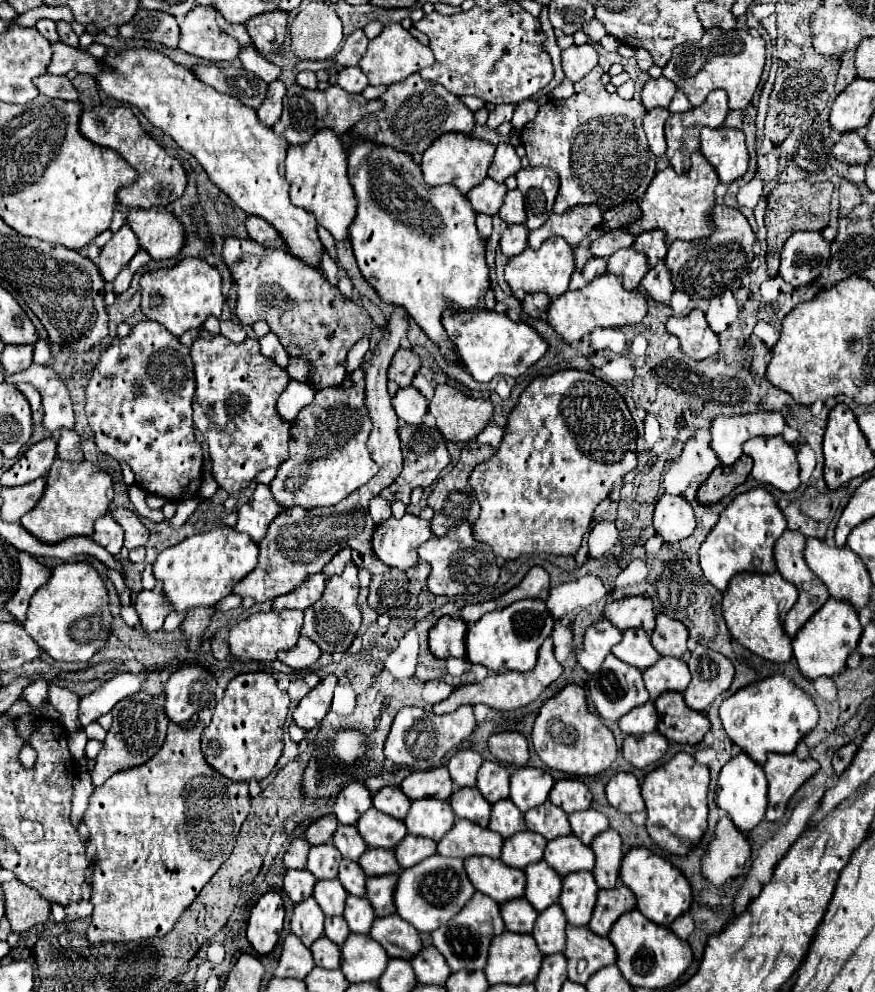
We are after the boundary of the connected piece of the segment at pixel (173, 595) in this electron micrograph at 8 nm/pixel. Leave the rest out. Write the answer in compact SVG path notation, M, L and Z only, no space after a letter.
M223 525L199 535L191 535L159 553L157 561L153 563L153 571L155 577L163 581L163 591L175 605L175 611L189 611L187 619L181 623L181 629L185 631L187 641L191 641L191 649L199 649L201 645L201 635L207 629L211 615L215 613L211 605L227 597L231 587L255 569L257 551L257 543L251 541L247 533L239 533Z

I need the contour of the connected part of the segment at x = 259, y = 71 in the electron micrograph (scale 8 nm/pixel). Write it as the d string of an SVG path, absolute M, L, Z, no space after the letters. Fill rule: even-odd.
M253 43L247 45L247 49L241 49L241 53L239 53L239 61L243 63L243 67L245 67L247 71L255 73L257 77L261 77L261 79L267 81L267 83L275 81L275 79L279 77L279 73L281 73L281 69L279 69L277 65L269 63L269 61L255 49Z

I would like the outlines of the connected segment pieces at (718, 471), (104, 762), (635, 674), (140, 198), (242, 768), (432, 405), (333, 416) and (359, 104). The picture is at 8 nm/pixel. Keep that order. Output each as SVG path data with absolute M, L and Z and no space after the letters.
M741 455L733 465L717 465L707 481L697 491L697 501L703 505L717 503L729 495L737 485L741 485L751 473L753 461L747 455Z
M145 691L125 697L123 701L119 701L119 705L115 705L115 709L111 713L113 713L113 725L107 731L103 749L97 757L97 765L91 771L95 787L103 785L113 773L117 773L121 769L129 769L129 767L149 761L161 749L161 745L165 741L167 725L169 725L167 715L163 713L163 705L157 703L157 697L153 697Z
M607 655L605 661L603 661L601 671L597 671L589 679L589 697L591 697L597 713L603 719L609 719L609 721L617 721L625 713L629 713L633 707L639 707L639 705L649 701L649 693L645 689L641 671L623 663L623 661L619 661L619 659L615 659L613 655Z
M99 105L93 109L85 109L81 115L79 129L89 141L117 151L125 161L129 161L129 165L133 169L137 169L139 179L135 183L131 183L129 187L119 191L119 203L121 205L135 207L135 209L137 207L141 207L141 209L167 207L169 203L177 201L185 193L185 187L187 187L185 167L175 157L165 155L165 149L139 127L139 121L129 107Z
M255 671L233 677L223 699L215 705L213 719L203 731L201 749L215 771L233 779L265 779L283 751L283 723L287 717L289 695L277 687L271 673Z
M437 385L429 401L429 413L437 421L437 429L447 441L473 441L491 421L491 399L467 397L449 385Z
M362 369L354 372L356 385L347 389L319 389L315 401L297 413L297 419L291 425L291 455L279 465L279 471L269 485L275 501L279 501L283 507L301 505L311 509L317 505L337 505L379 471L367 453L371 419L365 405Z
M293 83L287 89L287 95L283 99L283 115L275 123L273 131L277 135L281 135L283 139L287 139L291 145L307 143L323 127L329 127L337 135L341 135L341 133L349 131L363 117L363 111L365 111L367 103L369 101L363 95L351 95L351 93L343 91L343 89L339 89L337 85L329 87L325 91L319 91L319 89L309 91L309 89L303 89L301 85Z

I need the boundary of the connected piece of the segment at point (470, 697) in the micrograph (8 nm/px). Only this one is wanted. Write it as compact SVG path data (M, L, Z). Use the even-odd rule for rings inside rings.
M545 639L545 643L539 649L539 661L537 661L537 665L535 665L533 671L529 671L529 673L505 671L505 673L489 675L483 681L477 681L477 683L471 683L471 685L461 685L445 701L437 703L433 707L433 713L435 715L445 715L445 713L453 713L461 705L477 705L477 703L485 703L485 705L489 705L491 709L497 709L497 711L519 709L519 707L525 707L531 701L535 701L547 685L551 685L553 681L559 679L561 673L563 673L563 667L555 659L555 655L553 655L553 639Z

